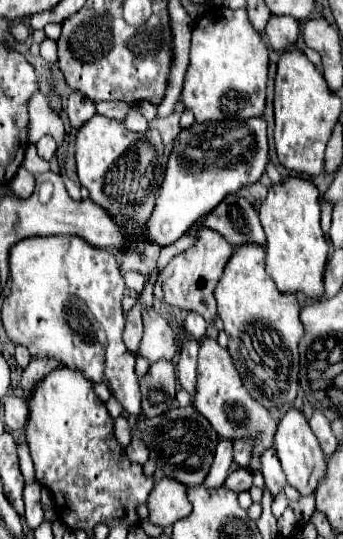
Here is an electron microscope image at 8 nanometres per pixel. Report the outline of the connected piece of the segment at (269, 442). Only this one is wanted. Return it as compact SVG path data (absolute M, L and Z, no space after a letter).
M205 338L199 348L199 360L197 360L197 388L193 394L193 406L197 412L201 412L211 426L217 430L219 436L225 438L249 438L255 434L263 434L261 442L257 442L253 450L253 458L249 462L251 470L259 470L259 454L263 454L267 448L273 446L273 434L275 434L275 418L267 408L263 408L259 402L255 402L249 392L243 388L243 380L233 366L233 360L229 358L227 348L221 348L217 340Z

